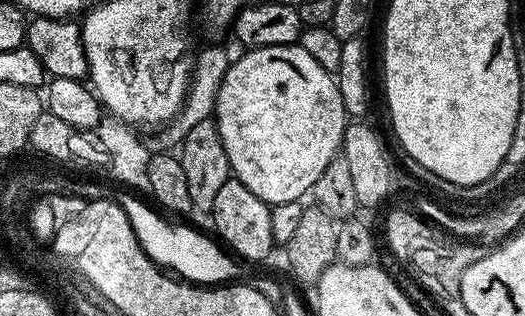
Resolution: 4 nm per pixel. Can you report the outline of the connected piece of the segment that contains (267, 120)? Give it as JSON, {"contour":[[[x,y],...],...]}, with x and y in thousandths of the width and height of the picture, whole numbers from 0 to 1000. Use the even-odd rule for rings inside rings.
{"contour":[[[568,136],[531,149],[469,152],[459,184],[438,203],[415,282],[404,367],[413,386],[417,440],[425,440],[425,478],[432,478],[442,557],[470,604],[493,617],[514,655],[531,642],[573,636],[594,601],[600,566],[615,554],[623,516],[651,481],[661,361],[653,339],[653,301],[636,234],[608,212],[585,161]]]}

